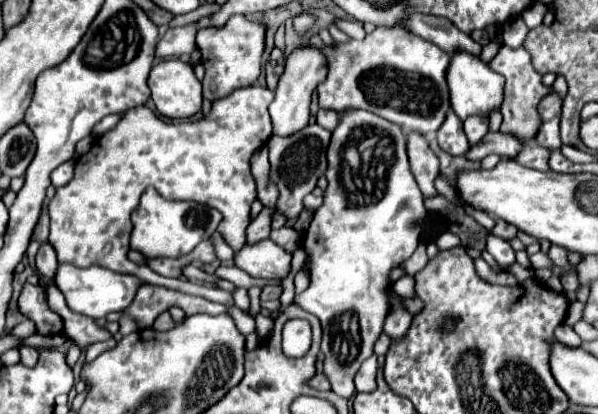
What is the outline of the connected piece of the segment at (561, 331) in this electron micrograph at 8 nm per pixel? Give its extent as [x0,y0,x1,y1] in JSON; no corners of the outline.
[554,324,582,347]

